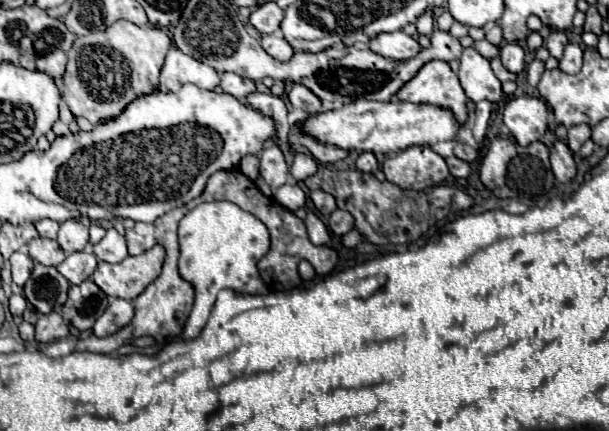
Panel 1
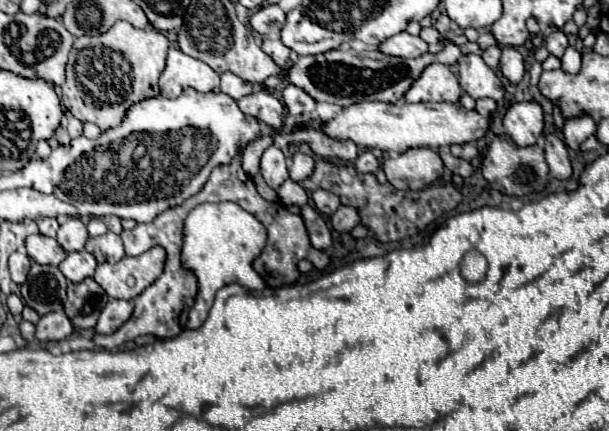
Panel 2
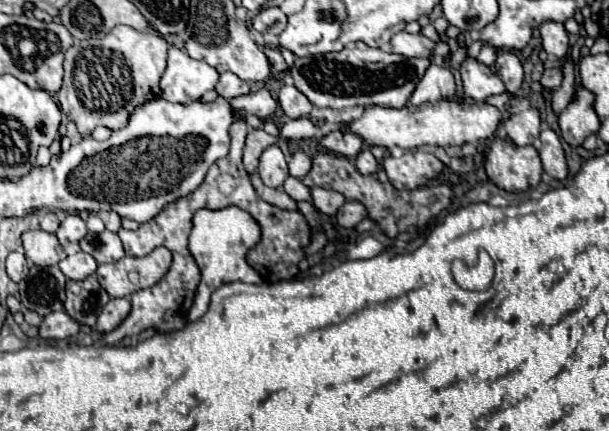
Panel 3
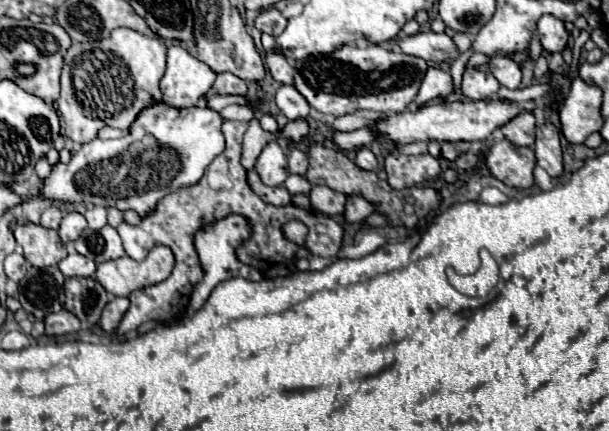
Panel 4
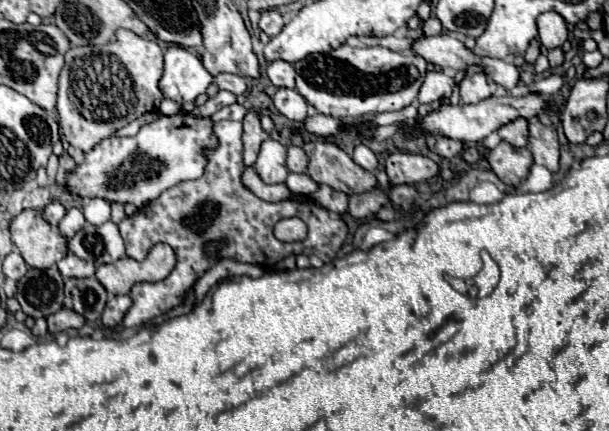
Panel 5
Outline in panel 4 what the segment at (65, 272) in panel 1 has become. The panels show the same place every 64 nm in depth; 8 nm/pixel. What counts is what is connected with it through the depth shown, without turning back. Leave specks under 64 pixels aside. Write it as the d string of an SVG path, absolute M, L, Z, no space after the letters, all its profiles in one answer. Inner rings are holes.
M72 252L68 254L64 260L58 262L58 268L62 270L64 276L94 276L96 272L96 264L84 256L80 256L78 252Z

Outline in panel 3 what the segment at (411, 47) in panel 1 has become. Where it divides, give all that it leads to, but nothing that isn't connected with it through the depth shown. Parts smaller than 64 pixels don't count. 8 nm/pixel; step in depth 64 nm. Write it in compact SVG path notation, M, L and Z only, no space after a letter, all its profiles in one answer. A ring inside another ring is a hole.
M398 32L392 38L392 48L396 54L402 56L416 56L416 58L430 58L436 42L426 38L424 34L408 34L408 32Z

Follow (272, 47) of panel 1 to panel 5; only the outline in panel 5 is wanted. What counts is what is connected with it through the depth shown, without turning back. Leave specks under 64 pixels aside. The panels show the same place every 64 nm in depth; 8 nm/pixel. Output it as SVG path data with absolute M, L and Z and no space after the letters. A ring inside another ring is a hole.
M276 60L266 68L266 74L270 78L270 82L278 88L294 88L294 68L288 62Z

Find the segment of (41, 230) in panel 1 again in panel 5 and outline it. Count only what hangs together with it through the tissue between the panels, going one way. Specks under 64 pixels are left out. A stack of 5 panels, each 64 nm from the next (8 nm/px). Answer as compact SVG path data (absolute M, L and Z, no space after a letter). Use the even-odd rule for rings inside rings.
M50 202L46 208L44 208L44 218L52 224L52 226L58 226L58 222L64 218L66 214L66 208L60 204L60 202Z

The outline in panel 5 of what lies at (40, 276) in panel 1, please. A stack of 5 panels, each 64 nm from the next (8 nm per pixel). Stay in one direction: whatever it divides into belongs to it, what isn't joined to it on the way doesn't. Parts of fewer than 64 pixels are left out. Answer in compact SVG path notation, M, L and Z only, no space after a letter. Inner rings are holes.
M56 266L48 270L30 268L18 282L16 300L32 318L46 318L62 308L62 276Z

